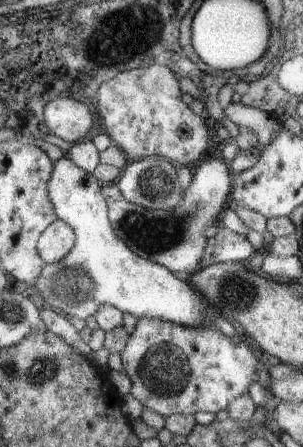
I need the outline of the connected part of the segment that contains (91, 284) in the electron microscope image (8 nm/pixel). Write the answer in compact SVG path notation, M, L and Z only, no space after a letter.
M67 157L55 160L49 180L45 184L47 198L53 206L55 218L71 227L74 243L67 256L59 262L44 264L35 290L41 296L45 308L53 308L63 316L75 316L85 320L95 314L101 304L109 304L135 318L157 318L177 326L201 328L207 320L215 330L229 338L235 335L233 326L205 302L205 298L193 290L184 277L168 268L133 254L121 242L109 224L107 205L102 195L102 184L88 172L75 166Z

